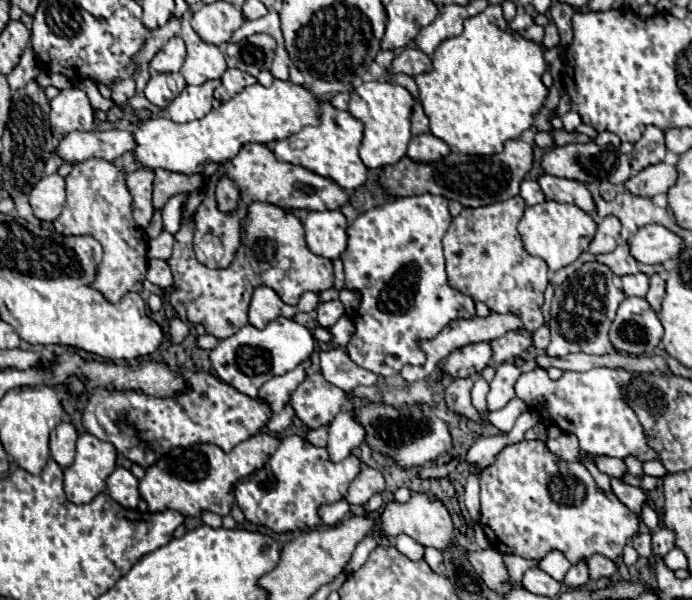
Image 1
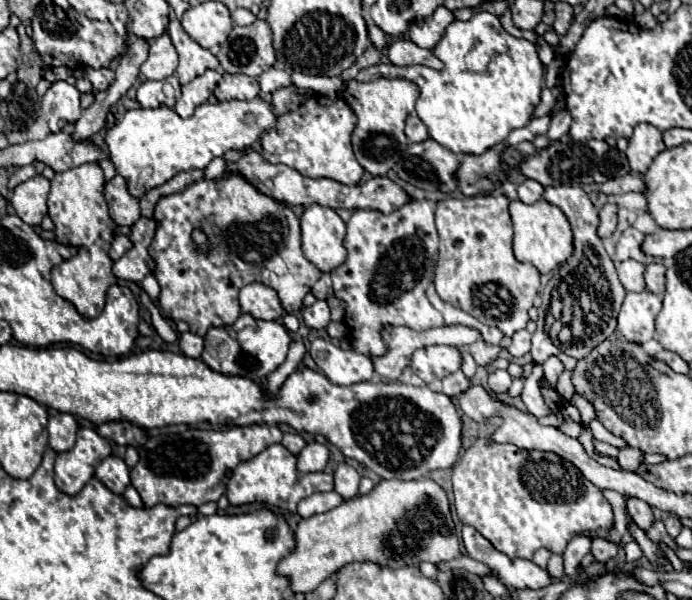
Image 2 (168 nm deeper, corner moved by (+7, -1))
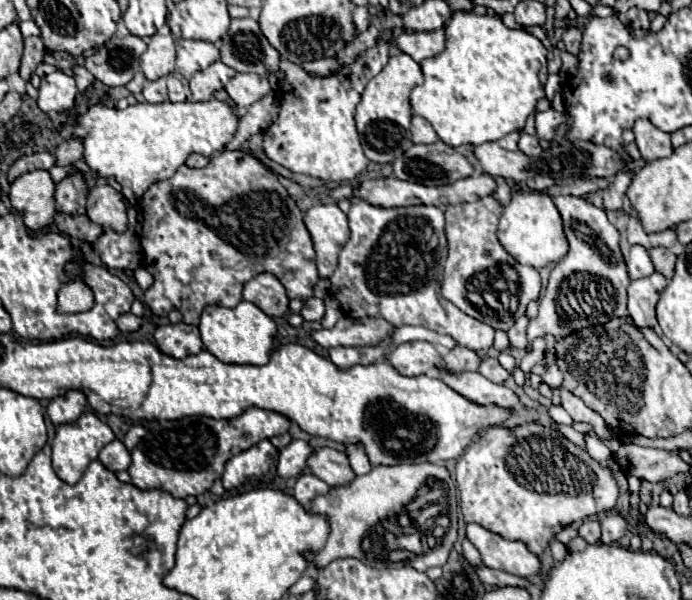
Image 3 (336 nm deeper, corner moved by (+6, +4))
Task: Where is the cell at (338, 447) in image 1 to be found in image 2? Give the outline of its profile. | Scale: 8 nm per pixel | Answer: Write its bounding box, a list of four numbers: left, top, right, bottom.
[297,441,331,473]

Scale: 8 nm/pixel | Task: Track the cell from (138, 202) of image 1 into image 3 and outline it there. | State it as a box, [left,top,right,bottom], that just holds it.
[86,184,128,232]

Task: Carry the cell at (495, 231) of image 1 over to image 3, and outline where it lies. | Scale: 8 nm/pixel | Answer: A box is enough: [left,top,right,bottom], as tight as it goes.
[442,198,540,330]

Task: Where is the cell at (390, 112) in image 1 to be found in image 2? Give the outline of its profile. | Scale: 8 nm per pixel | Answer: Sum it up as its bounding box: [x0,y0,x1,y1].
[343,79,419,175]

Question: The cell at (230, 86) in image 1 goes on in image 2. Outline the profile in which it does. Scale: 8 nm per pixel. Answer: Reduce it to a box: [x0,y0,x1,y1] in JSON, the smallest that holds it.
[213,73,261,101]

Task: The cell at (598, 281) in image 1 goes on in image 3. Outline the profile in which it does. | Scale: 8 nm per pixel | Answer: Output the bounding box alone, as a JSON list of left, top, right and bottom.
[528,196,630,342]

